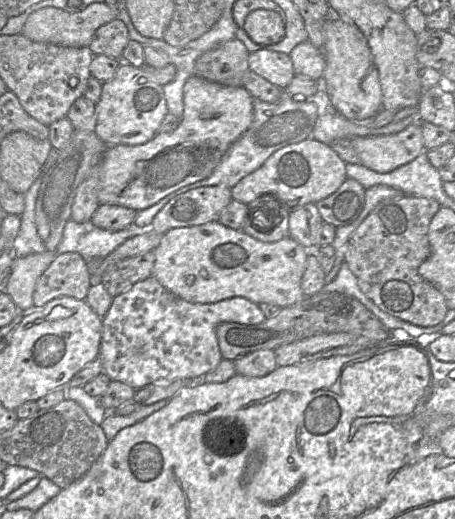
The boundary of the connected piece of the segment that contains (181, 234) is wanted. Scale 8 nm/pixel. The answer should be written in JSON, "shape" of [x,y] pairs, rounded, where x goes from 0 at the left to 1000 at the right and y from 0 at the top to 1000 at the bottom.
{"shape":[[[464,426],[433,435],[382,439],[358,451],[338,482],[334,534],[371,563],[418,584],[464,586],[510,572],[534,572],[565,588],[582,584],[626,593],[670,572],[662,539],[681,484],[690,482],[673,480],[640,457],[602,468],[578,466],[532,443],[514,443],[481,426]]]}

